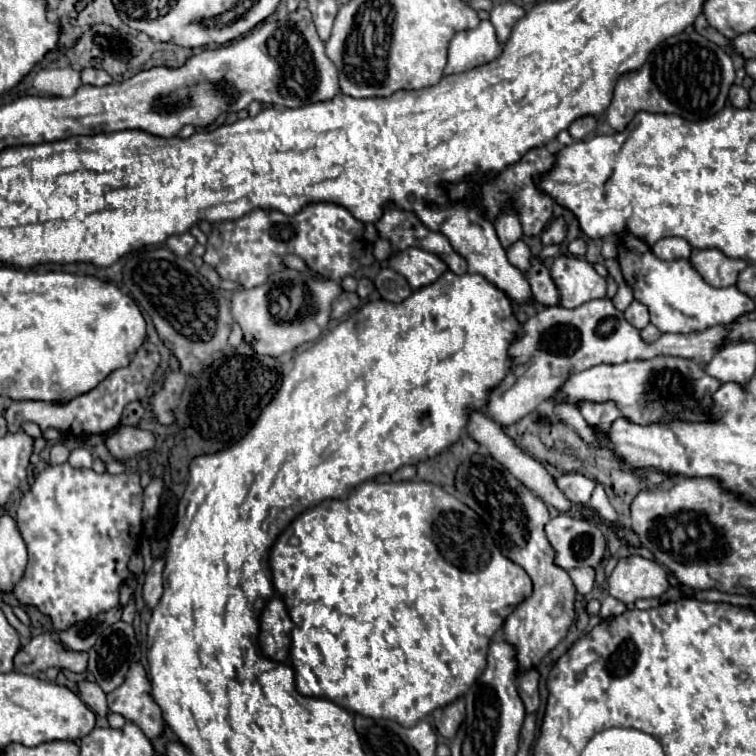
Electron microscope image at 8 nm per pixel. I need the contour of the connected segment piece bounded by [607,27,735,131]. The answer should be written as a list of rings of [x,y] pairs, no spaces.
[[[689,27],[689,33],[679,33],[657,45],[641,69],[623,73],[617,79],[615,95],[607,109],[607,123],[621,131],[639,111],[675,113],[687,121],[703,121],[725,107],[733,81],[735,65],[731,55]]]

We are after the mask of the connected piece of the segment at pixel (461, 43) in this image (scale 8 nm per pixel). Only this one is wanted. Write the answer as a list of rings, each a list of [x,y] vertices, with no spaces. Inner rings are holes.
[[[481,21],[479,27],[461,31],[451,39],[445,75],[463,73],[477,65],[485,65],[497,59],[499,53],[501,53],[501,45],[497,43],[491,21]]]

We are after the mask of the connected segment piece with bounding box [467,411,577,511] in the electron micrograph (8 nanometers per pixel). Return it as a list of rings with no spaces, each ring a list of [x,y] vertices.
[[[481,411],[471,413],[471,419],[469,419],[469,425],[467,425],[467,431],[469,431],[469,435],[471,435],[479,445],[483,445],[483,447],[491,453],[491,457],[493,457],[495,461],[499,461],[501,465],[505,465],[505,469],[509,469],[509,473],[513,473],[513,477],[517,477],[527,489],[537,491],[537,493],[543,497],[545,503],[557,507],[559,511],[577,509],[577,507],[575,507],[571,501],[567,501],[565,495],[557,489],[553,477],[545,471],[545,467],[543,467],[539,461],[535,461],[533,457],[525,455],[525,453],[523,453],[523,451],[521,451],[521,449],[519,449],[519,447],[517,447],[517,445],[515,445],[505,433],[503,433],[503,429],[501,429],[497,423],[493,423],[491,419],[487,419]]]

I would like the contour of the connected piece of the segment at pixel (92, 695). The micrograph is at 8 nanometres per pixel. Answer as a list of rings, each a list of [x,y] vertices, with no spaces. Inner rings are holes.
[[[79,681],[77,683],[77,689],[79,689],[79,697],[85,705],[89,705],[97,715],[107,715],[107,699],[105,699],[105,693],[103,689],[97,685],[97,683],[91,683],[91,681]]]

